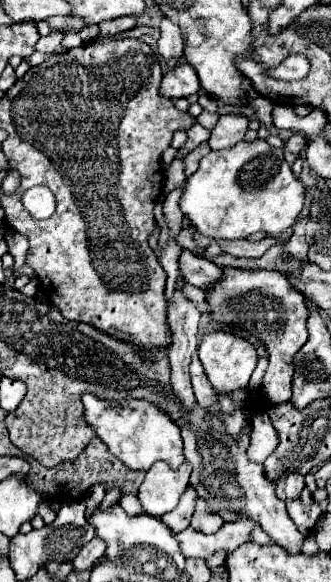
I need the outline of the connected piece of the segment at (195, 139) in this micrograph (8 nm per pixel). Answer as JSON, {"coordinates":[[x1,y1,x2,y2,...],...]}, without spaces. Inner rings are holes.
{"coordinates":[[194,123,194,125,192,125,192,129,188,131,188,141,186,141,186,143,184,143,184,147,180,149,178,157,188,155,188,153,190,153,192,149,196,149,200,143,208,141,208,137,210,137,210,131,208,131,206,127,202,127,200,123]]}

